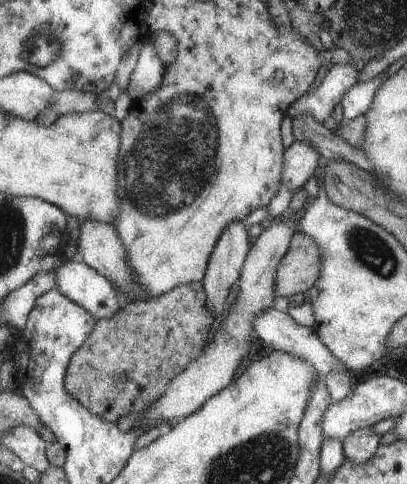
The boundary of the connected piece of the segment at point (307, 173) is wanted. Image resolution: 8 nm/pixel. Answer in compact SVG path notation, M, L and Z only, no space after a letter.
M295 141L285 153L282 185L296 191L313 176L319 160L318 152L309 144Z

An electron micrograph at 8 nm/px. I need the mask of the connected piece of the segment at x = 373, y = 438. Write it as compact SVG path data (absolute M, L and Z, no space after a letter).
M372 426L356 428L352 434L343 438L345 462L352 462L354 466L362 466L368 458L374 456L379 446L381 435L374 432Z

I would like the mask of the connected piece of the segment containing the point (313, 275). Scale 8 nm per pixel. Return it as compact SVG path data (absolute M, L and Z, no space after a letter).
M300 230L294 234L289 252L276 273L276 295L292 297L306 293L315 283L321 268L321 253L315 241Z

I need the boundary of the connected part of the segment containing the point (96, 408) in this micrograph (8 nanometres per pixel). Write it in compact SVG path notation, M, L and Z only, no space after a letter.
M200 283L175 286L168 293L143 300L126 303L126 306L110 320L96 320L96 326L88 340L73 354L65 378L65 387L94 414L108 422L117 422L122 416L140 414L153 405L172 384L174 377L184 372L205 348L214 314L210 312L209 297Z

